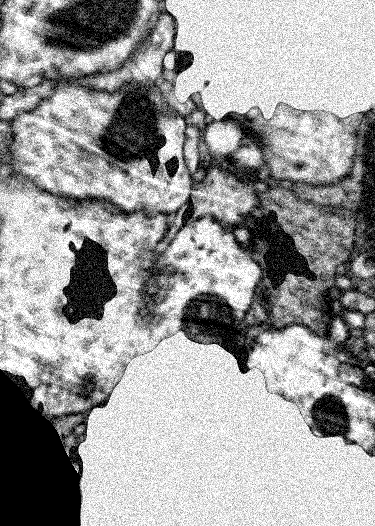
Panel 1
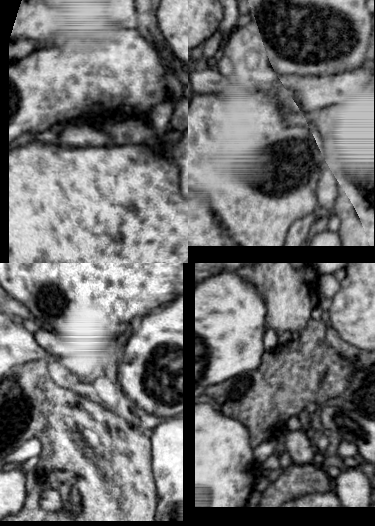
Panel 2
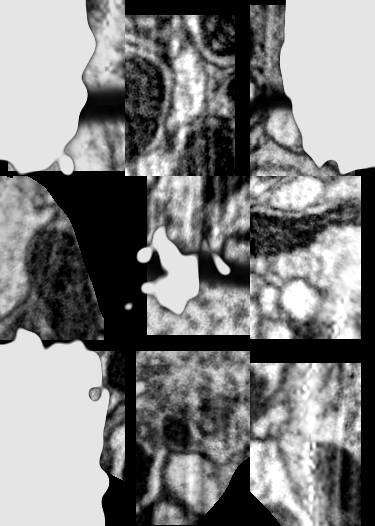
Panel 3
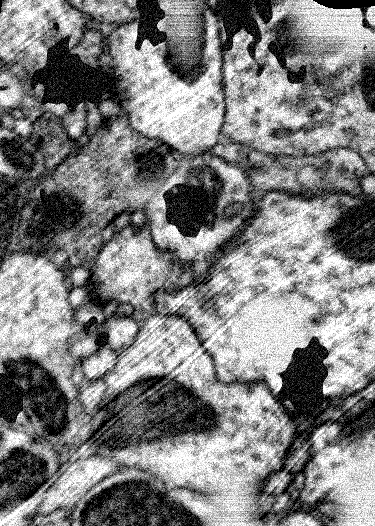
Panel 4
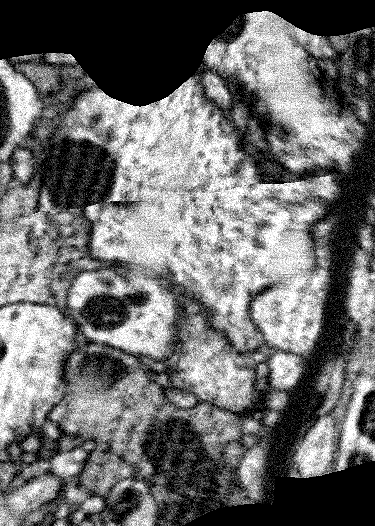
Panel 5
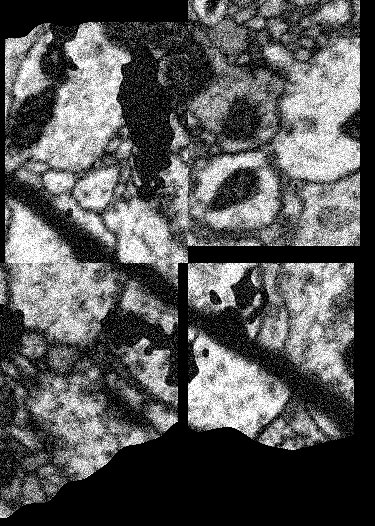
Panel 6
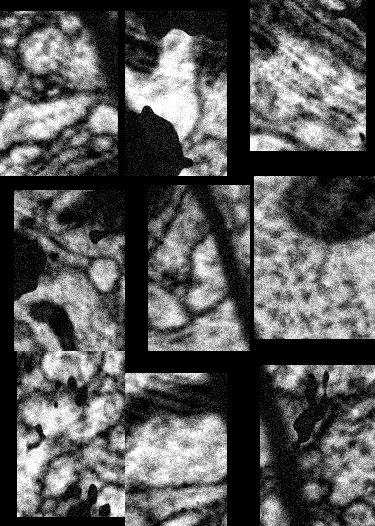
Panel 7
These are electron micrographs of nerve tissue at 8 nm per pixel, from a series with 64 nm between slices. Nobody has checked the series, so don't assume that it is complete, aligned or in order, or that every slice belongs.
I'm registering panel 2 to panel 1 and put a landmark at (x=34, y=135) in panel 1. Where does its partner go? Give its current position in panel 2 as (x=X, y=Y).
(x=205, y=121)

